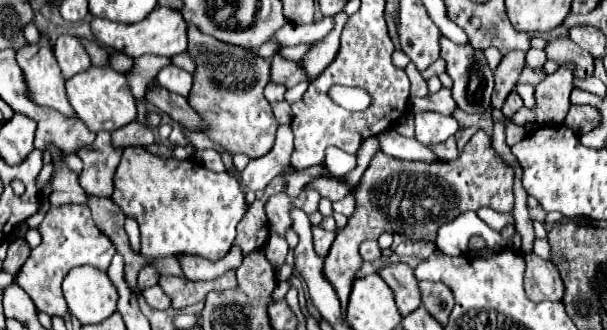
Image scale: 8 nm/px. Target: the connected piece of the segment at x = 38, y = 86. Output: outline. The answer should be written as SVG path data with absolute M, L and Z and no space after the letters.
M42 37L38 45L26 45L16 53L16 61L24 73L28 97L42 107L52 107L64 117L76 117L72 105L68 103L64 79L52 55L48 39Z

